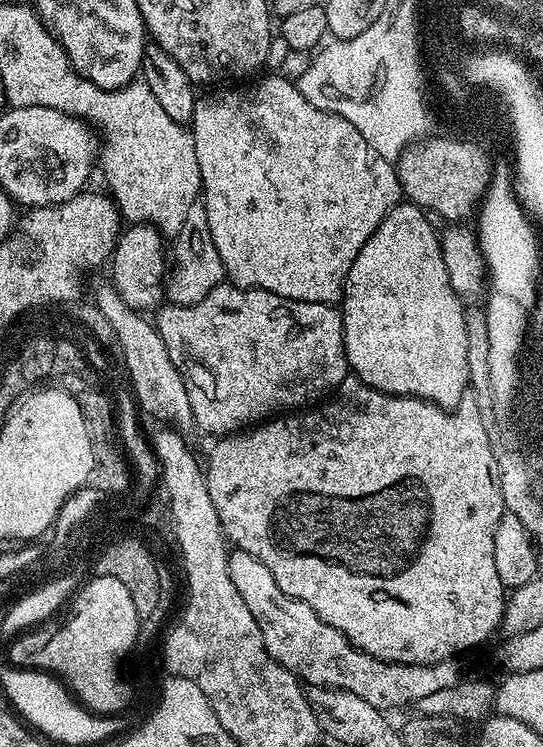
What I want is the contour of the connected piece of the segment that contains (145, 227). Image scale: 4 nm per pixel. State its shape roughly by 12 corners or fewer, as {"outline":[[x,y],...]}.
{"outline":[[127,227],[110,261],[122,302],[141,314],[166,300],[166,244]]}

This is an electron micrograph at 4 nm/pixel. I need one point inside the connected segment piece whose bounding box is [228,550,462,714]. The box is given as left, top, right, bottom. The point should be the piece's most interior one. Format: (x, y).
(321, 657)

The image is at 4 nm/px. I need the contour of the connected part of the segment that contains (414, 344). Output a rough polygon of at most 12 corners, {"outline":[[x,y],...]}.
{"outline":[[397,202],[354,258],[348,367],[454,409],[466,311],[429,213]]}

